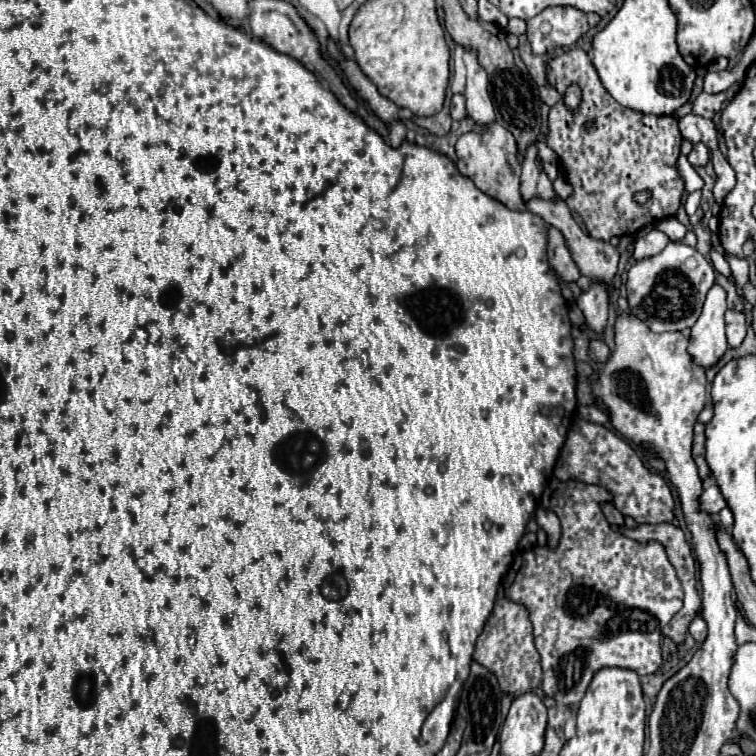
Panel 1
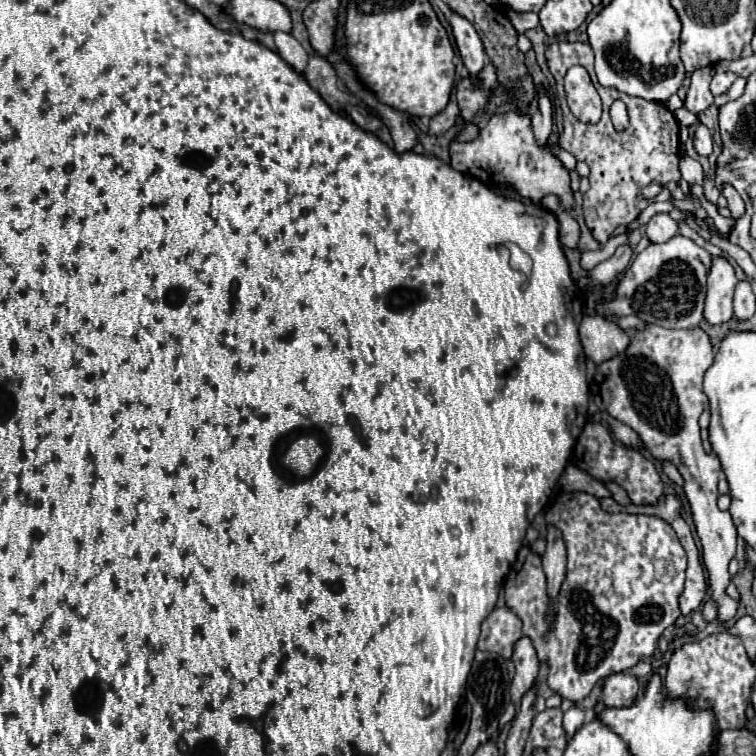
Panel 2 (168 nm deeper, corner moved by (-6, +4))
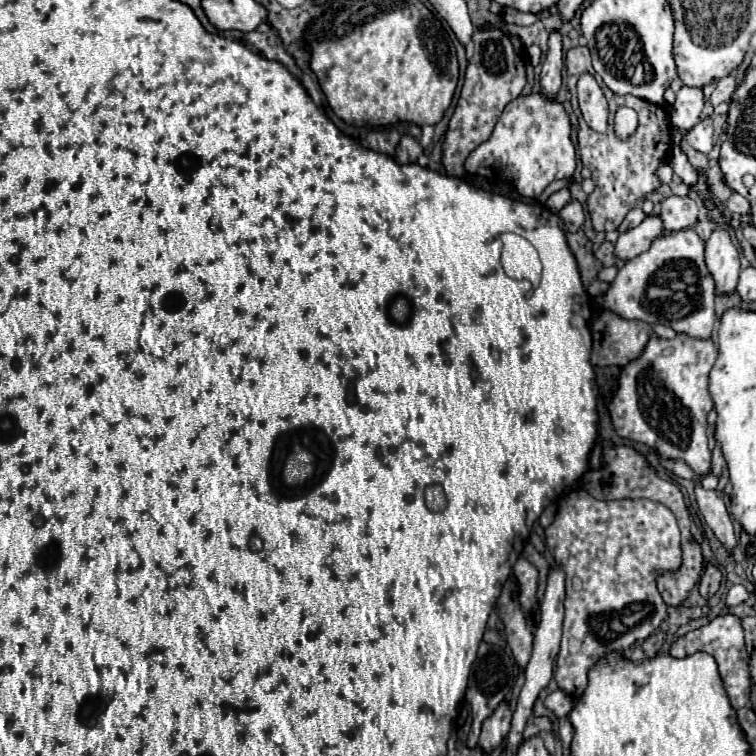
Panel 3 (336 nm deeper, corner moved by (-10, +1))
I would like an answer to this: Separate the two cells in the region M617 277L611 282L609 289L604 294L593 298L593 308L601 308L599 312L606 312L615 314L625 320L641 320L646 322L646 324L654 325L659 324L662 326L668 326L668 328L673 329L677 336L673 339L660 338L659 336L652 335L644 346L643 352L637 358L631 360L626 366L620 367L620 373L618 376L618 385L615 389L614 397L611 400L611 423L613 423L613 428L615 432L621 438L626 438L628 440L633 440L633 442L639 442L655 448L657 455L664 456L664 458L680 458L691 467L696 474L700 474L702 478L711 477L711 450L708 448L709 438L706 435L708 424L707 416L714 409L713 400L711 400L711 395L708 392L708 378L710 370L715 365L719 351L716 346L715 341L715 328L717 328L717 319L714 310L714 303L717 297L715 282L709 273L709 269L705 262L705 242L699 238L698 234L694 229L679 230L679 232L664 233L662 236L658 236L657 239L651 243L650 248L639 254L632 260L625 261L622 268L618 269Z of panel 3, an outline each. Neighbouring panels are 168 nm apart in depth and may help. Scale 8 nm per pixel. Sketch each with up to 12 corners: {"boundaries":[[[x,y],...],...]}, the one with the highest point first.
{"boundaries":[[[693,228],[625,261],[595,310],[715,336],[715,282]],[[653,334],[620,367],[618,436],[711,477],[715,336]]]}

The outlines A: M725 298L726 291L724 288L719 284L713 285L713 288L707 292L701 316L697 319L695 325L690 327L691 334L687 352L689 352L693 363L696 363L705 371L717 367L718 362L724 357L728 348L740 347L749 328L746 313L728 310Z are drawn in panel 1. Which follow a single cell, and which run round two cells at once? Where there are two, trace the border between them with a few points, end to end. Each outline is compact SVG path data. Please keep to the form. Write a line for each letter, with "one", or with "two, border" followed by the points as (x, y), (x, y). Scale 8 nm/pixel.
A: two, border (728, 310), (723, 316), (725, 339), (728, 347)

